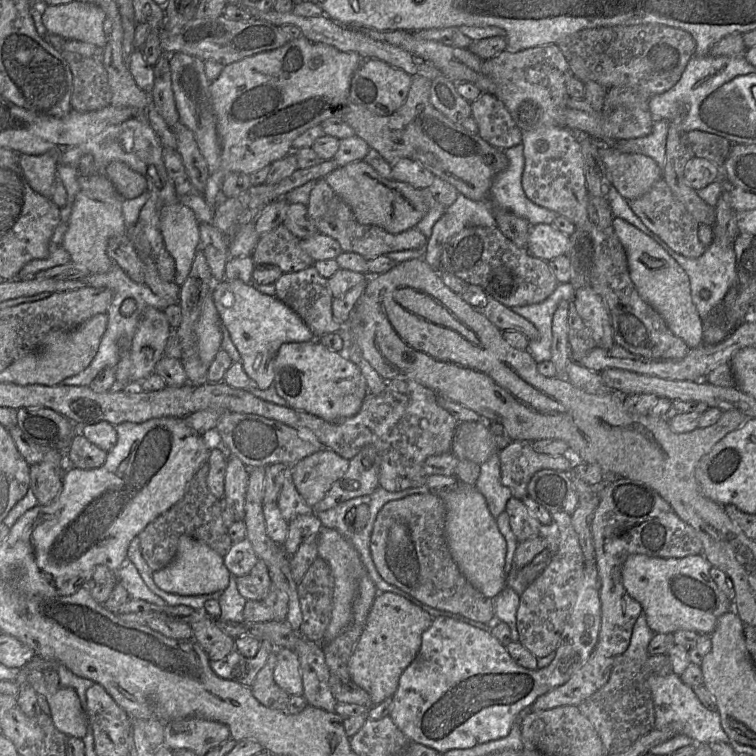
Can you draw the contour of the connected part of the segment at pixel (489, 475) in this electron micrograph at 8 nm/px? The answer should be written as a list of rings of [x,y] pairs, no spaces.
[[[497,454],[492,455],[480,465],[480,472],[475,484],[485,497],[489,511],[496,520],[505,510],[507,501],[512,497],[510,489],[501,483],[501,472]]]

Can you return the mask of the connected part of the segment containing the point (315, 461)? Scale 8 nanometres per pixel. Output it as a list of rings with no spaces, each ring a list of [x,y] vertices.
[[[322,449],[294,465],[286,466],[292,466],[292,478],[298,492],[309,506],[314,507],[326,496],[334,483],[346,473],[349,468],[349,460],[339,456],[331,449]]]

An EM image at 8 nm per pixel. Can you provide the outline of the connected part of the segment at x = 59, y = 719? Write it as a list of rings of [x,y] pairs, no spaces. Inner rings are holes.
[[[46,682],[45,687],[49,692],[46,697],[49,701],[50,716],[55,727],[69,736],[83,738],[87,734],[89,721],[76,690],[71,687],[48,687]]]

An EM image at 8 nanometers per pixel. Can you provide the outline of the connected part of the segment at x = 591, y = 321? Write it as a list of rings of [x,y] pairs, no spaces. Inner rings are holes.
[[[582,287],[577,289],[574,304],[576,312],[591,330],[596,347],[610,350],[614,342],[609,315],[602,298],[591,288]]]

